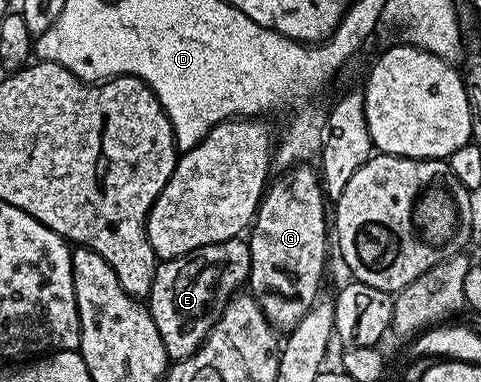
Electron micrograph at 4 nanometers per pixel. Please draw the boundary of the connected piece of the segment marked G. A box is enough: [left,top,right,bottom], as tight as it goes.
[246,164,330,332]

